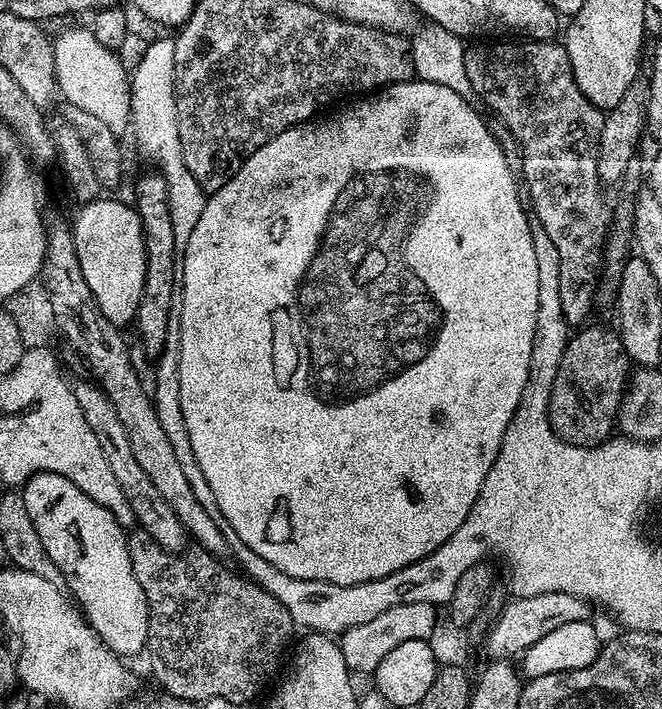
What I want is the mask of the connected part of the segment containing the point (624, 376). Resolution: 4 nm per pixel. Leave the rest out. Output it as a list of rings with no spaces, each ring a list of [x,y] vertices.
[[[588,327],[569,335],[548,403],[548,421],[556,437],[579,448],[602,444],[613,435],[616,414],[630,383],[630,361],[619,335],[613,329]]]

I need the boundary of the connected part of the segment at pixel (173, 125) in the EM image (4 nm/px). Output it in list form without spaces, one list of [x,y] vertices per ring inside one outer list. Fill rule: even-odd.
[[[153,39],[143,52],[138,66],[130,74],[131,118],[130,130],[136,140],[141,156],[154,160],[157,169],[162,172],[167,182],[167,202],[170,204],[170,220],[173,223],[175,248],[182,254],[190,234],[198,224],[202,210],[205,209],[205,193],[194,176],[186,169],[182,158],[181,139],[178,135],[177,100],[174,94],[174,46],[175,39]]]

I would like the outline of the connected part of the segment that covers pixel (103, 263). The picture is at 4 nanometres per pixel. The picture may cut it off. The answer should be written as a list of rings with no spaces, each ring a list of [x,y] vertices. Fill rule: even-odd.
[[[104,199],[85,203],[70,227],[86,286],[96,295],[102,314],[106,314],[114,327],[124,330],[127,324],[129,327],[135,321],[138,302],[142,299],[142,282],[146,282],[142,226],[131,203],[119,204],[116,200]]]

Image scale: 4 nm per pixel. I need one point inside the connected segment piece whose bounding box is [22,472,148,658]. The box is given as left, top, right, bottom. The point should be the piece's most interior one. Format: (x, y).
(87, 543)

